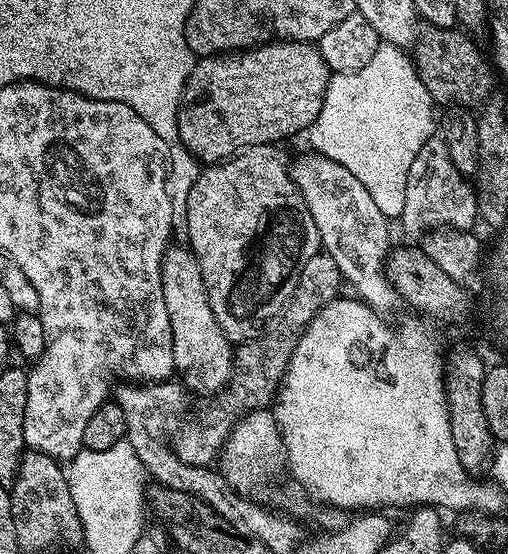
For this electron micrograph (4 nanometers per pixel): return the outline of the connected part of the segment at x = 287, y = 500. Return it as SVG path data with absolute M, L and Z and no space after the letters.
M270 408L244 412L232 424L231 434L219 451L217 469L227 480L229 487L233 487L233 491L237 491L242 497L248 497L250 501L270 506L272 510L282 511L295 519L304 519L311 513L313 501L307 490L291 483L288 484L287 493L283 493L279 486L283 477L285 481L285 446L283 432L279 430L275 414Z

